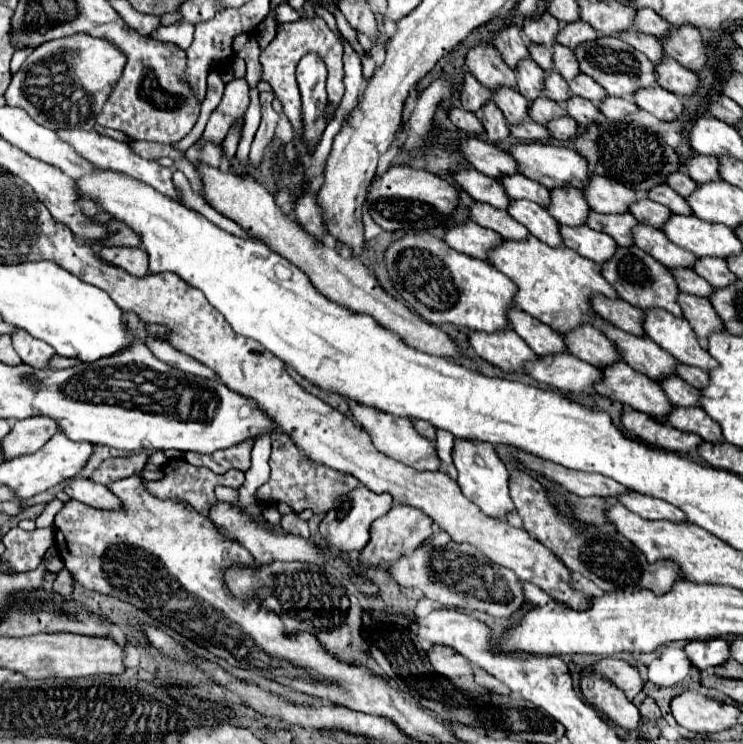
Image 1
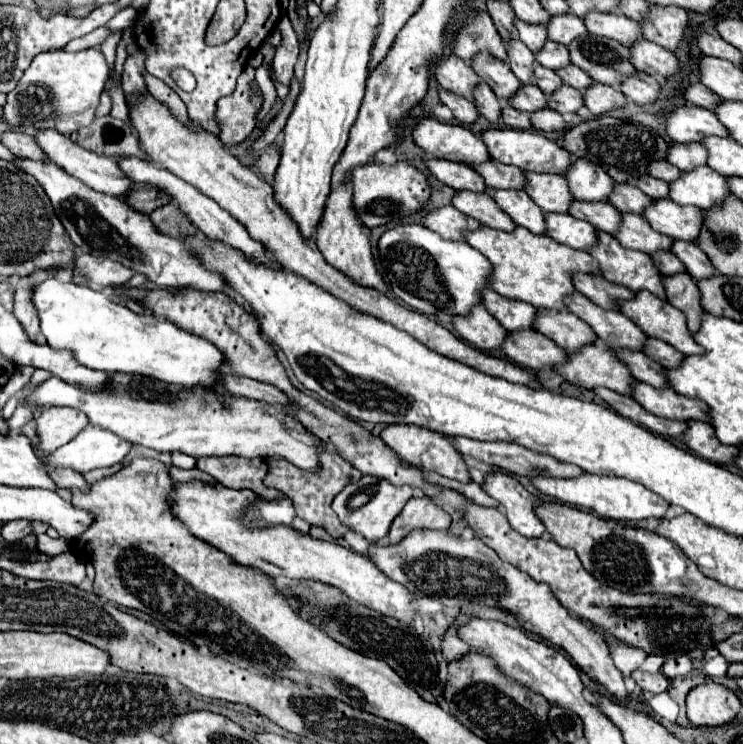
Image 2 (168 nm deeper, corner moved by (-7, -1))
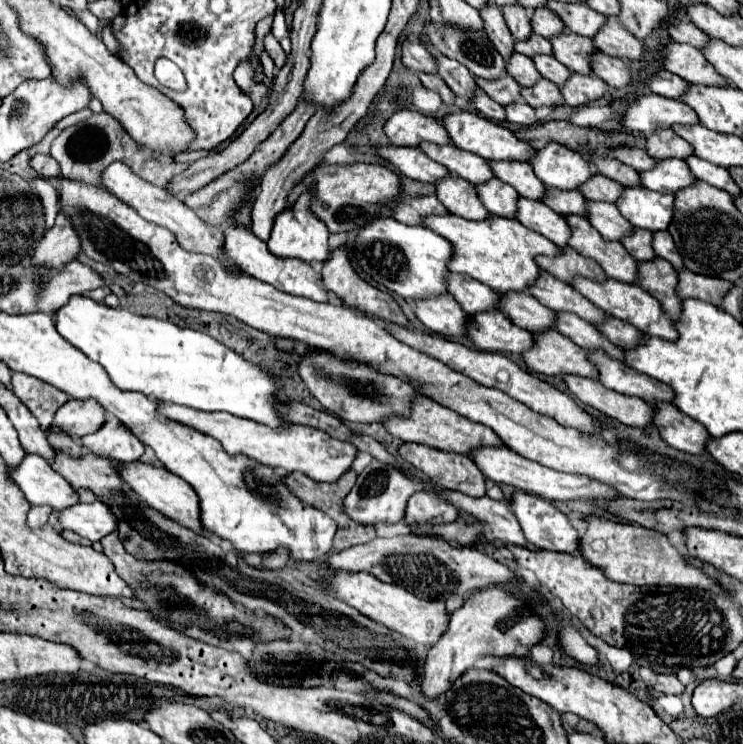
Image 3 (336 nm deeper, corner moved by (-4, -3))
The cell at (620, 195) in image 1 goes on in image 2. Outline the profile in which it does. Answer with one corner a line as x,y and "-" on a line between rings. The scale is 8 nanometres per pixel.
572,159
564,177
570,193
580,201
606,201
614,187
612,177
608,177
600,165
592,163
590,159

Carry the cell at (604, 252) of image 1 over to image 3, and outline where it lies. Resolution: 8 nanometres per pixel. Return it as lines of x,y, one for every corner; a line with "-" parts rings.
519,197
517,221
521,221
525,227
533,229
535,233
541,233
549,241
553,241
557,247
565,247
569,241
567,217
553,213
545,203

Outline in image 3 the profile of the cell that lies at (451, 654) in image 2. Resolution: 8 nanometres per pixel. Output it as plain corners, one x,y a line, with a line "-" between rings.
489,587
485,591
475,591
463,607
455,609
449,617
449,629
431,647
425,661
425,675
421,689
429,699
443,695
453,681
475,667
479,659
485,657
505,657
513,655
517,649
531,649
543,639
543,621
533,617
523,599
517,599
501,587

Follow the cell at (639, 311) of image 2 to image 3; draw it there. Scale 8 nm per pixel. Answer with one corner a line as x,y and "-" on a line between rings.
577,279
571,283
583,297
587,297
591,303
595,303
599,309
603,309
605,313
609,313
611,317
617,317
625,323
635,325
639,331
643,331
645,335
651,337
661,337
661,339
677,339
677,329
675,329
675,321
671,321
671,317
667,317
667,313
661,309
661,303
649,295
645,289
641,289
639,285
631,285
631,283
621,283
621,281
613,281
607,279
605,283
597,283
597,281
587,281
587,279

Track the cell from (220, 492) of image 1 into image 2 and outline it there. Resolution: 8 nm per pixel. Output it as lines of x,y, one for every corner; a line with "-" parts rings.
172,466
170,470
170,476
176,483
181,483
184,481
189,481
191,479
199,479
209,483
217,483
217,481
207,473
201,471
197,467
190,470
183,470

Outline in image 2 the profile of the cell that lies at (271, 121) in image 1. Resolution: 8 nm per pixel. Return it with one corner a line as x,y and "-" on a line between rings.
286,15
280,19
278,27
282,33
282,43
278,45
274,55
274,71
276,71
276,79
288,85
294,75
294,65
298,59
298,37

